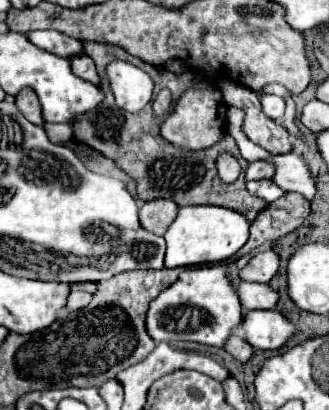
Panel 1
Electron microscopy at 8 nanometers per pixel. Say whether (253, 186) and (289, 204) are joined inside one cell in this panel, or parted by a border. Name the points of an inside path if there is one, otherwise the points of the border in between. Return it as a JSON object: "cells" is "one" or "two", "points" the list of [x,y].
{"cells":"two","points":[[269,204],[273,203],[274,201],[277,201],[280,197],[287,195],[287,192]]}

